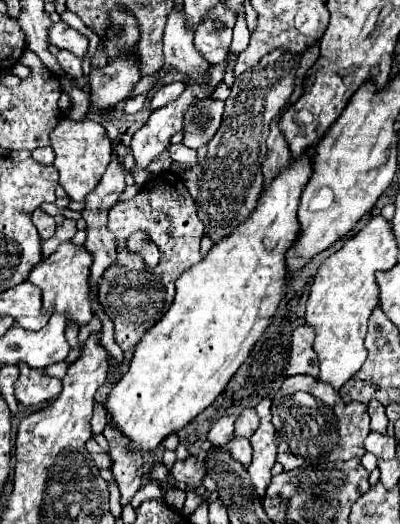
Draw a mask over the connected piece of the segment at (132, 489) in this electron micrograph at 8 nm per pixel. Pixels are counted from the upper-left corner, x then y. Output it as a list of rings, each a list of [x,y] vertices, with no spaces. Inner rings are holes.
[[[105,427],[103,435],[109,441],[109,455],[113,459],[111,473],[119,485],[121,491],[121,505],[131,503],[133,495],[141,487],[141,475],[143,475],[143,457],[141,453],[129,453],[127,451],[127,439],[115,431],[113,427]]]

